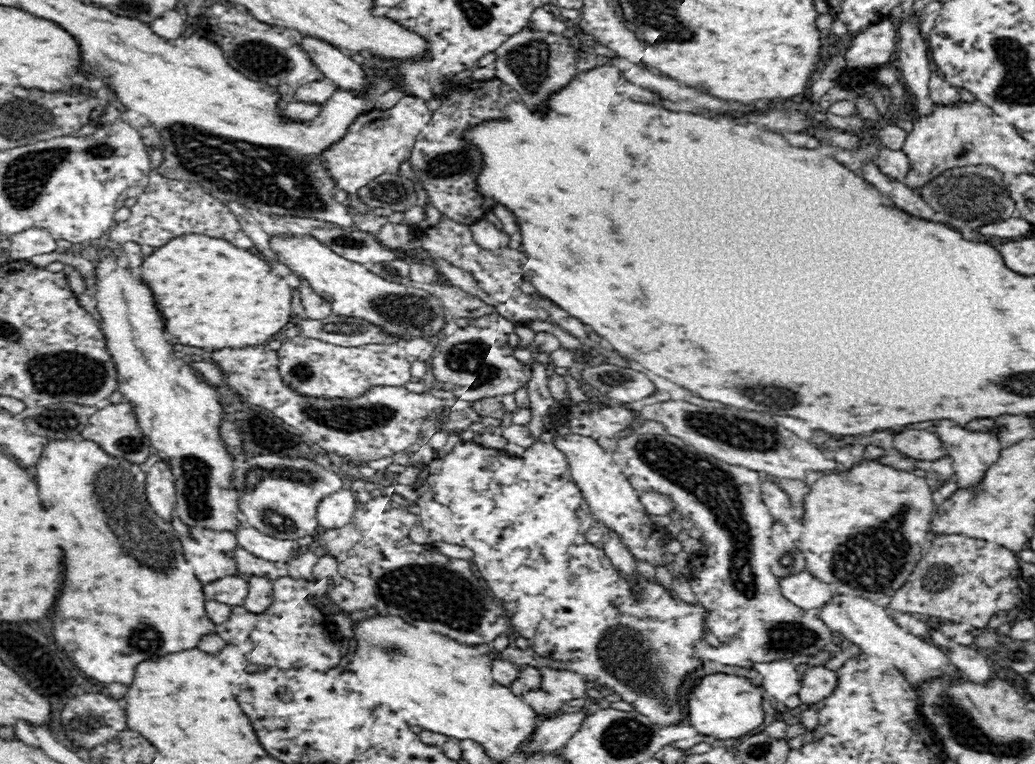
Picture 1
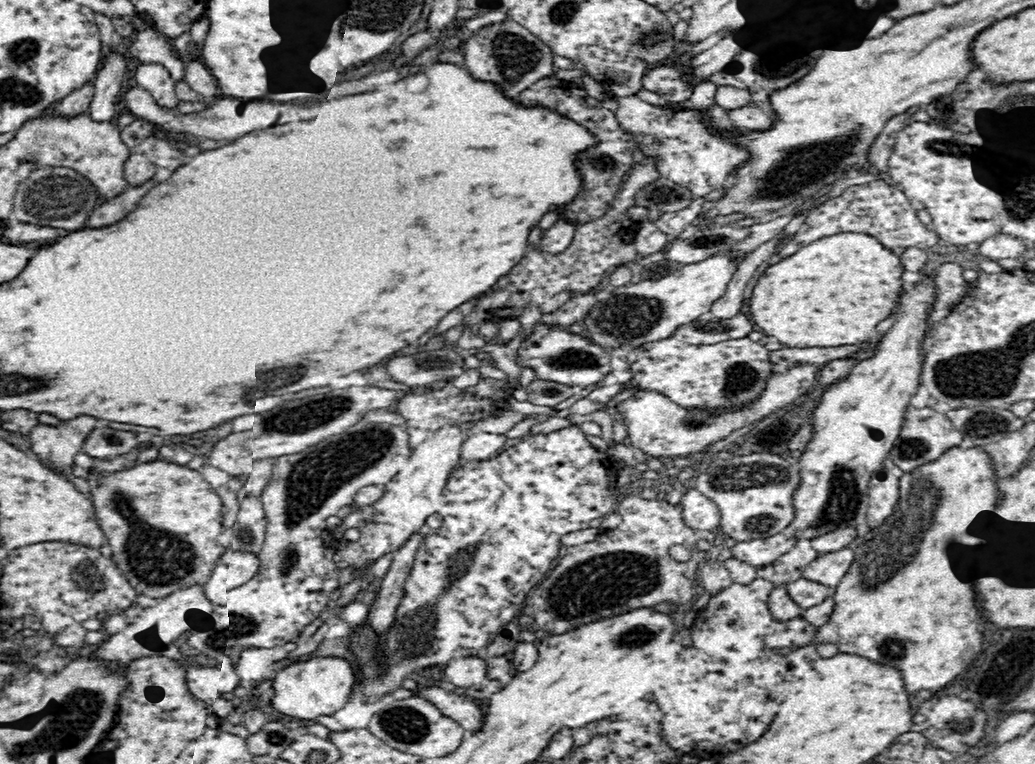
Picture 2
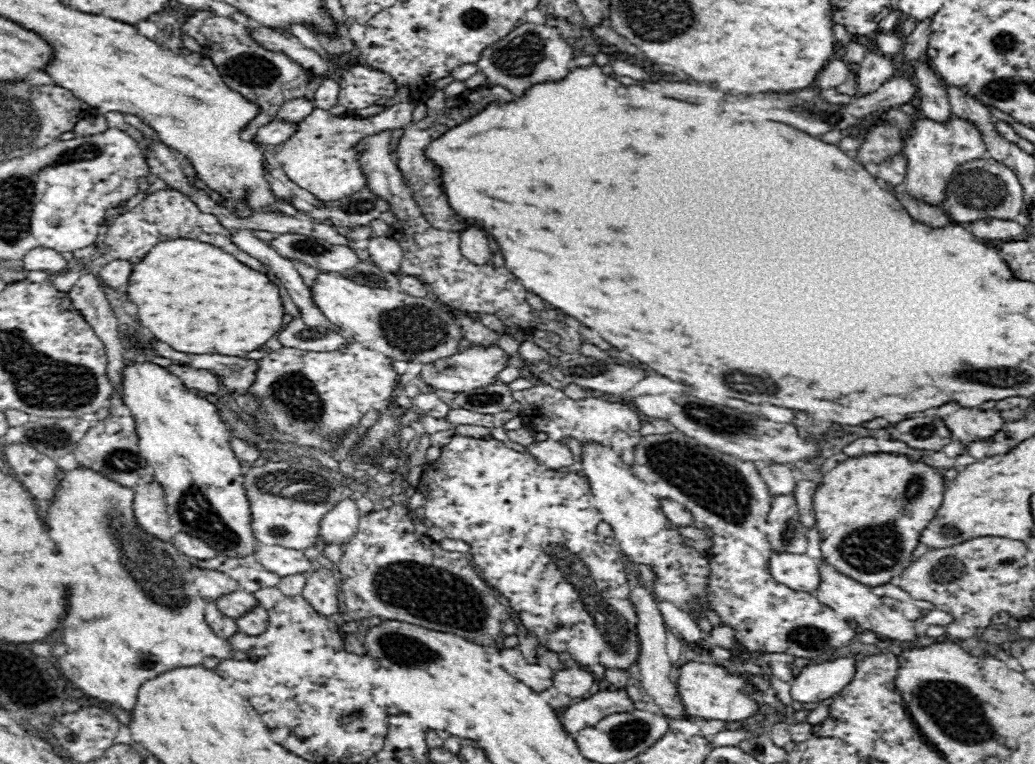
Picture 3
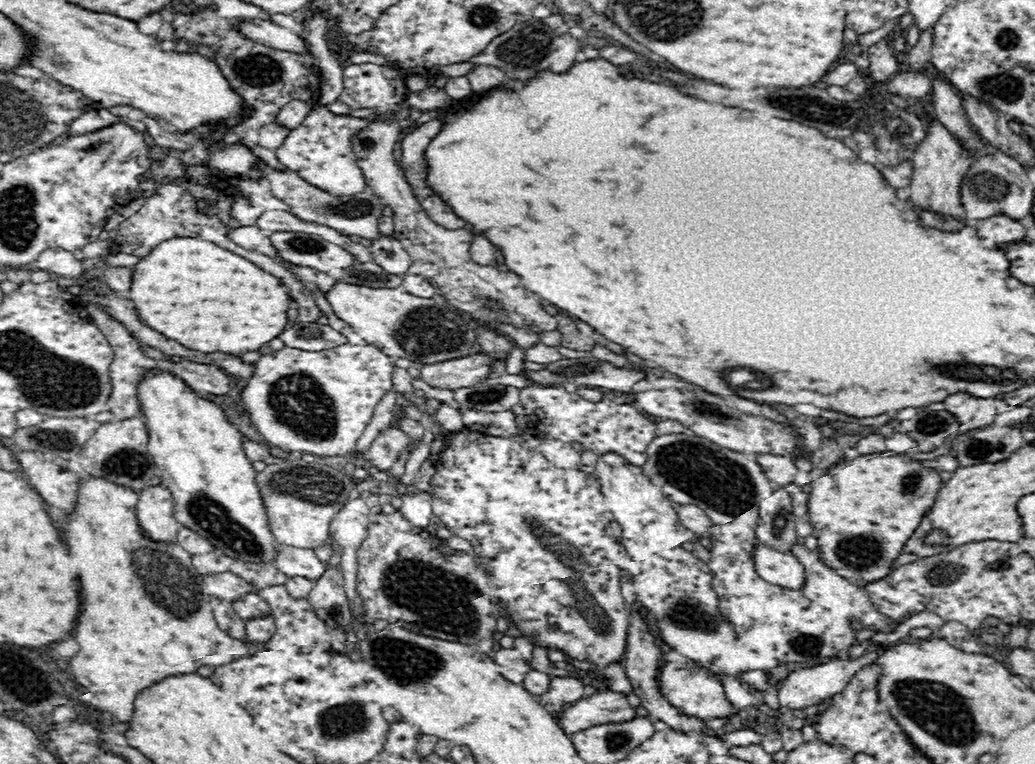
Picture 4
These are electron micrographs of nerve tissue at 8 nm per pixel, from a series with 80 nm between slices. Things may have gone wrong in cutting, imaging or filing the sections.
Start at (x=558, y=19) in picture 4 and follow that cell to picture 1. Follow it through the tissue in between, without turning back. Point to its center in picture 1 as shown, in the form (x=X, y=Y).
(x=535, y=65)

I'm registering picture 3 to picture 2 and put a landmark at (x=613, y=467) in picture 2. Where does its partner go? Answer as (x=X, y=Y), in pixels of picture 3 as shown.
(x=422, y=474)

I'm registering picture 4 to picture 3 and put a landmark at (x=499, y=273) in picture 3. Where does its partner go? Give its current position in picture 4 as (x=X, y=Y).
(x=507, y=271)

